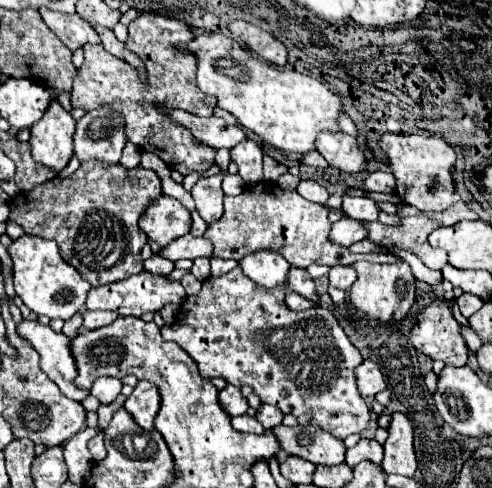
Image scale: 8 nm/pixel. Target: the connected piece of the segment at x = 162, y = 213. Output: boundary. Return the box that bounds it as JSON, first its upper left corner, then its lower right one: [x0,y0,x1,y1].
[140,195,190,247]

